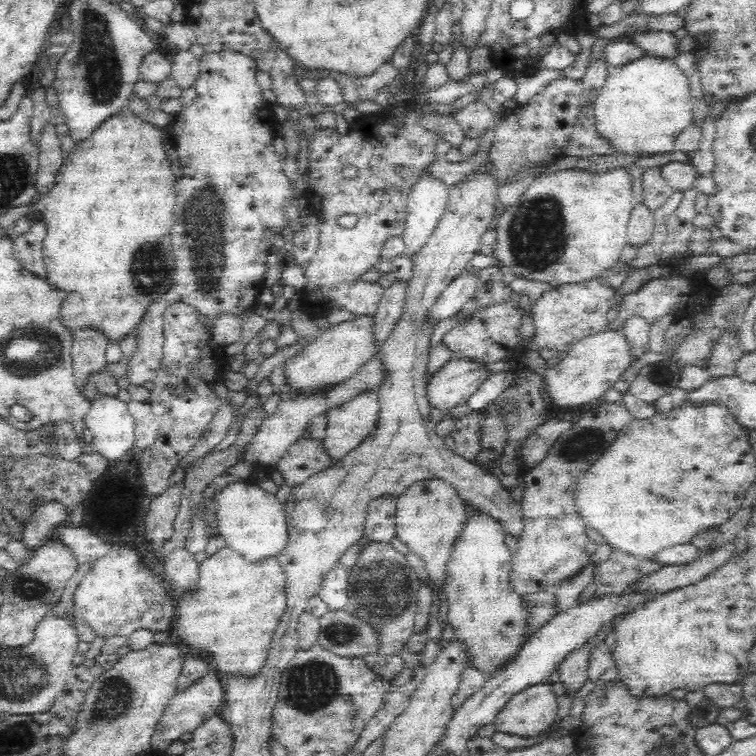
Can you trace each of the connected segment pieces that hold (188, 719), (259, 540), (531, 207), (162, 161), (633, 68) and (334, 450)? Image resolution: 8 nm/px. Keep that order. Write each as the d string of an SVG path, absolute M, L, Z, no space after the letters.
M214 671L200 678L198 682L194 682L188 690L176 693L172 700L167 704L166 710L162 718L158 722L158 726L150 739L151 749L161 754L170 748L170 744L174 744L178 738L186 738L193 733L205 720L214 717L219 706L222 704L222 689L214 675Z
M246 483L228 486L219 497L218 523L220 536L226 541L231 550L242 554L244 562L250 565L266 565L269 561L276 561L286 550L288 544L288 518L285 506L278 501L275 494L269 494L264 489Z
M623 168L612 169L602 174L586 170L558 170L558 172L550 174L550 176L538 178L514 204L500 209L499 213L496 215L496 219L492 225L494 234L496 234L496 242L492 245L492 260L496 262L496 267L504 274L507 281L522 278L522 280L526 282L541 282L545 286L545 292L554 292L554 290L558 290L560 286L585 283L602 277L609 268L612 268L612 266L620 262L622 250L624 250L624 246L629 243L627 241L625 224L629 219L629 212L633 202L630 179L630 173Z
M126 108L118 112L116 116L108 118L88 140L76 144L70 158L59 170L59 174L55 178L54 188L32 205L40 209L44 215L42 222L46 227L46 236L42 241L41 257L44 259L46 272L48 272L46 282L48 282L50 288L66 292L66 302L62 304L58 320L66 330L70 330L71 334L76 330L82 330L82 328L90 328L90 330L94 330L106 339L107 346L120 346L134 330L137 330L142 318L148 314L148 310L158 303L172 286L175 260L172 254L172 246L170 246L170 230L172 224L174 224L174 212L172 210L176 206L176 192L174 190L178 178L172 175L170 170L170 162L165 154L164 140L162 128L135 117Z
M646 56L627 62L623 65L610 65L606 87L601 91L592 111L595 135L605 142L610 155L636 156L654 158L649 155L661 155L675 152L676 137L692 122L694 104L689 94L688 78L672 64L670 59L660 59Z
M368 392L362 396L356 396L354 400L342 404L336 410L330 410L325 414L325 423L323 428L323 443L328 458L332 463L342 460L350 451L360 446L362 442L373 434L378 428L380 418L380 401L377 392Z

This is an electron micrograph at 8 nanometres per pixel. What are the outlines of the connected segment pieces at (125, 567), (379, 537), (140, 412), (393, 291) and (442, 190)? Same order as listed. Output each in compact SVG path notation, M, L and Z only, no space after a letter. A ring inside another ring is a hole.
M124 546L114 547L107 556L96 560L72 596L73 617L105 640L116 636L128 639L137 630L148 630L154 635L169 632L173 608L162 577L140 564L136 552Z
M383 497L368 504L365 509L365 537L371 543L395 542L396 498Z
M131 400L127 407L135 422L135 446L140 452L155 443L159 432L159 419L149 403Z
M394 282L385 290L375 314L371 317L371 343L382 351L384 342L389 338L399 318L407 306L407 286Z
M433 178L419 179L413 184L408 196L408 218L402 235L405 242L403 252L410 260L426 246L445 211L447 185Z

